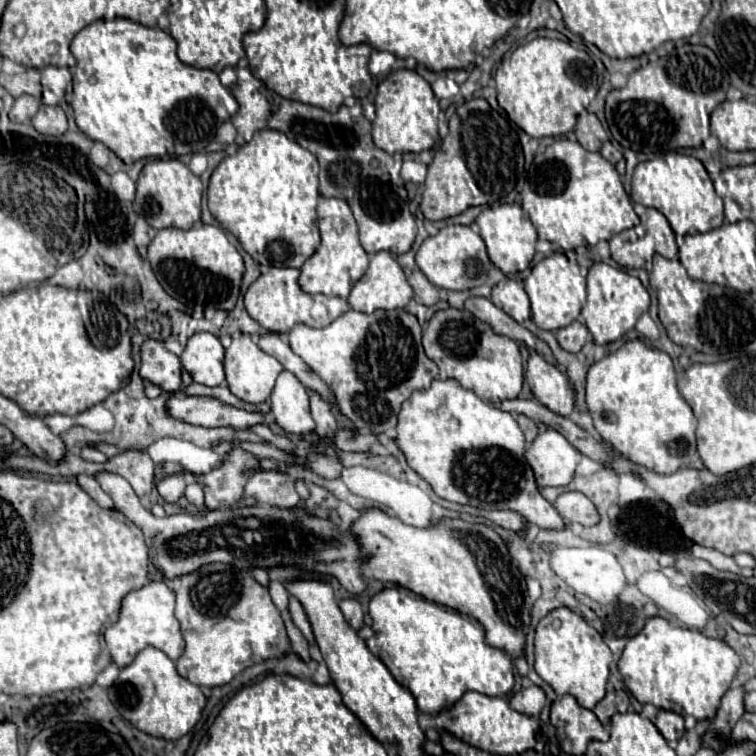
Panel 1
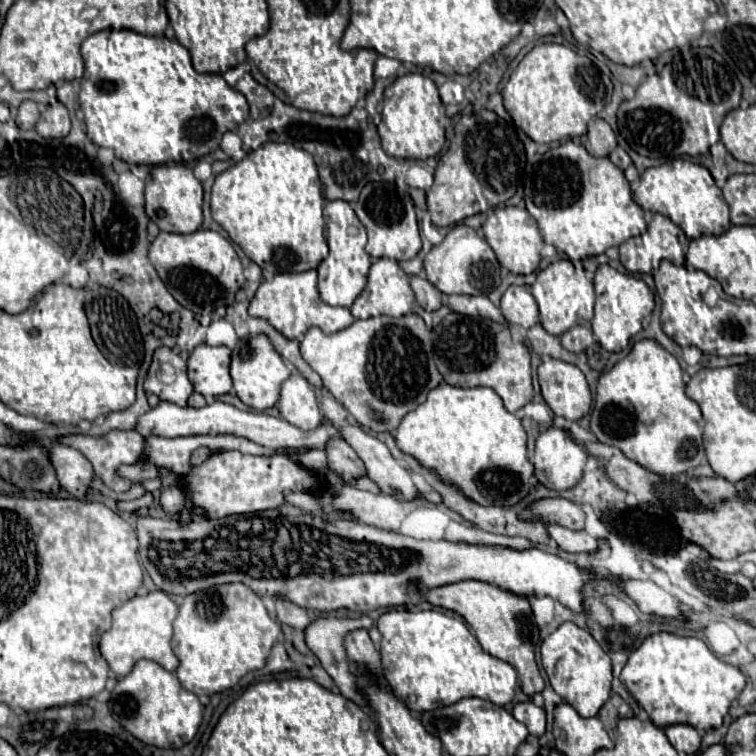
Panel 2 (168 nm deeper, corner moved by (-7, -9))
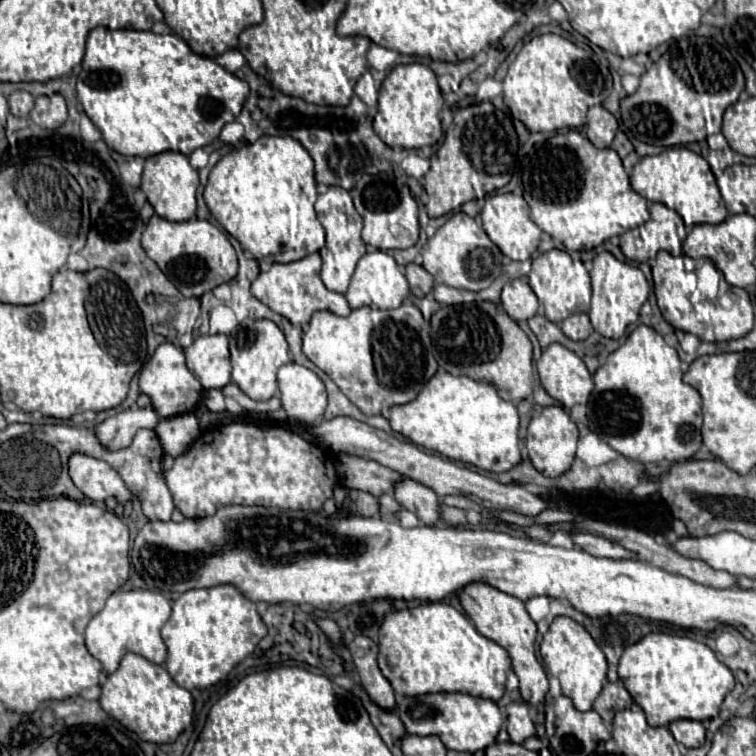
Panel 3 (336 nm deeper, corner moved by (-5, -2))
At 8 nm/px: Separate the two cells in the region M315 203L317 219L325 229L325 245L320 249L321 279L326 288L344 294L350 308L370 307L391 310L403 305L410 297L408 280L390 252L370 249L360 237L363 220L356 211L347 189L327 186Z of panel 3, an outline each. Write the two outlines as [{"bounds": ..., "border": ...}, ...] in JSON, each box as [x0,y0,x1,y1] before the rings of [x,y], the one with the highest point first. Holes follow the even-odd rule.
[{"bounds":[315,185,369,294],"border":[[[333,185],[325,187],[324,191],[326,193],[320,192],[315,203],[317,219],[325,229],[325,245],[319,251],[322,259],[321,279],[328,290],[343,294],[350,286],[358,260],[368,252],[369,247],[360,237],[363,220],[353,205],[349,190]]]},{"bounds":[343,249,410,310],"border":[[[370,249],[358,260],[350,280],[350,286],[343,294],[352,310],[365,306],[391,310],[400,307],[400,305],[403,305],[403,302],[407,301],[408,297],[410,297],[410,288],[403,270],[397,265],[395,257],[390,252]]]}]

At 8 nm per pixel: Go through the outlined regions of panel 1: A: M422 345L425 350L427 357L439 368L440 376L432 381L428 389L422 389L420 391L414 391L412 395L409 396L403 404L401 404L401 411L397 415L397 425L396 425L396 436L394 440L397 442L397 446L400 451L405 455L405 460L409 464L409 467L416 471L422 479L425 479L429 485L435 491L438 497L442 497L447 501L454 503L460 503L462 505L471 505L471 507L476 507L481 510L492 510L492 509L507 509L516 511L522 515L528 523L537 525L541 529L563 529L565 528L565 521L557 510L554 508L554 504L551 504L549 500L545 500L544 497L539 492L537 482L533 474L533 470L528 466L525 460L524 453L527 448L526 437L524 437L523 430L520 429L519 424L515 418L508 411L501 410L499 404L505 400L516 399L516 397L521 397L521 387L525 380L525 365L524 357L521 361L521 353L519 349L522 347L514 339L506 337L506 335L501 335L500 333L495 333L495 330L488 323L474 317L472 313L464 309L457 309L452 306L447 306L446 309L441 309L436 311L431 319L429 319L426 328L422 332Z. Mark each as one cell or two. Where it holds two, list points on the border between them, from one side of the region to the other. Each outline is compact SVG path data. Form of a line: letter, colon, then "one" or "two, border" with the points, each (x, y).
A: two, border (439, 378), (454, 378), (466, 388), (470, 388), (481, 399), (498, 405)

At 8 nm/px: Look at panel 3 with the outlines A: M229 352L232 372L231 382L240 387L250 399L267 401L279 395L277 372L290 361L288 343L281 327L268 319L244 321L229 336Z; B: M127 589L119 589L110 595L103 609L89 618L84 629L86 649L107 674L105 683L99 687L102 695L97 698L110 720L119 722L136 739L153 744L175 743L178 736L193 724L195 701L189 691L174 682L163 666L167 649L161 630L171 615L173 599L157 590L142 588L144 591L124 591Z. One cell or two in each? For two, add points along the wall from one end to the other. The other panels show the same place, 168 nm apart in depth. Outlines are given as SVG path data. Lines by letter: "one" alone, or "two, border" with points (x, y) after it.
A: one
B: two, border (162, 665), (151, 662), (141, 654), (126, 652), (121, 657), (117, 667), (107, 674)

